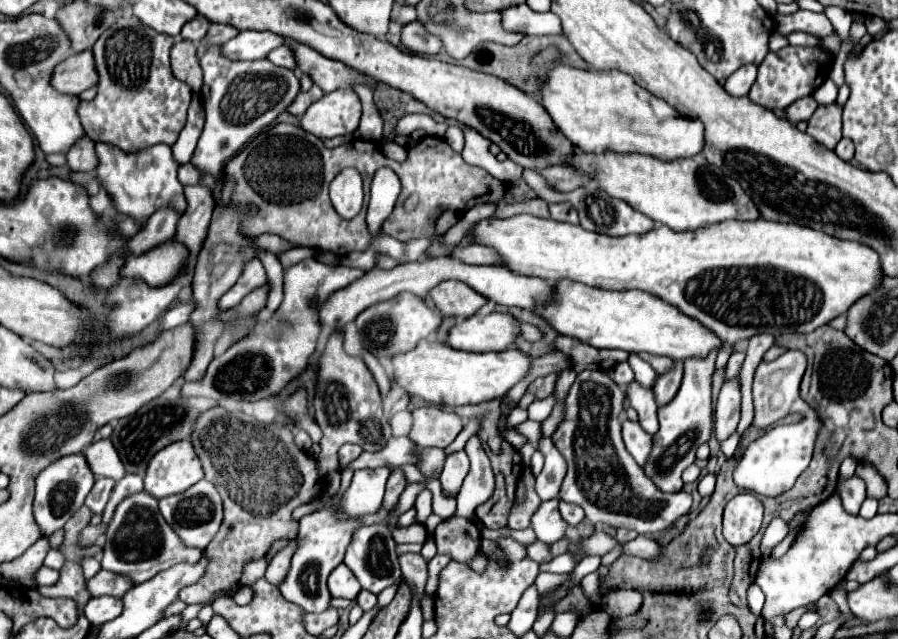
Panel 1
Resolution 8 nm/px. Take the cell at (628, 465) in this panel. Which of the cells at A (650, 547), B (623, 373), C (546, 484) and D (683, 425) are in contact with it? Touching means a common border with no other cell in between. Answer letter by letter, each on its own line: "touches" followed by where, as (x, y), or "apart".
A: touches (646, 534)
B: touches (614, 381)
C: touches (566, 464)
D: touches (657, 486)

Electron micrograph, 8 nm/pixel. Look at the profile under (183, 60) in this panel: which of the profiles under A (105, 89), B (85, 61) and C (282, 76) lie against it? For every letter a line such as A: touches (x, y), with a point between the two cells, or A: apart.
A: touches (172, 71)
B: apart
C: touches (203, 75)

